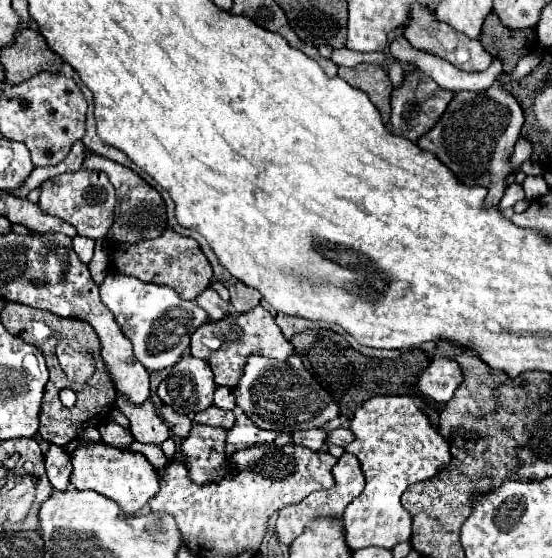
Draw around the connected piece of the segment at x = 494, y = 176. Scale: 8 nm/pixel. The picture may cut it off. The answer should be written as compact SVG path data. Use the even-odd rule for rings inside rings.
M495 81L489 89L481 91L481 93L475 93L475 91L459 91L451 103L449 103L449 109L445 109L443 117L435 123L435 127L425 133L417 145L425 151L431 151L439 157L439 161L443 161L455 175L461 183L465 185L483 185L489 189L489 195L487 195L487 205L497 205L503 197L503 191L507 187L505 179L509 173L515 173L515 169L511 167L511 153L513 153L513 145L515 141L519 139L519 133L521 133L521 127L523 127L523 111L519 107L519 103L515 101L515 97L511 93L507 93L503 89L503 85L499 81Z

